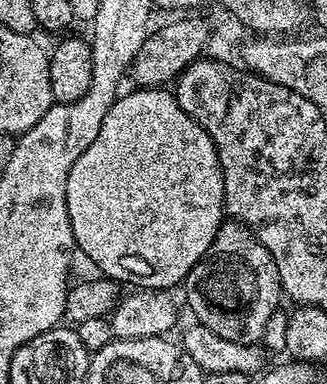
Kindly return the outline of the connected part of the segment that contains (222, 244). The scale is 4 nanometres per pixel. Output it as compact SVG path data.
M230 218L220 224L207 253L189 270L181 291L187 295L192 317L229 342L258 345L270 316L281 308L279 275L269 250L248 228Z

